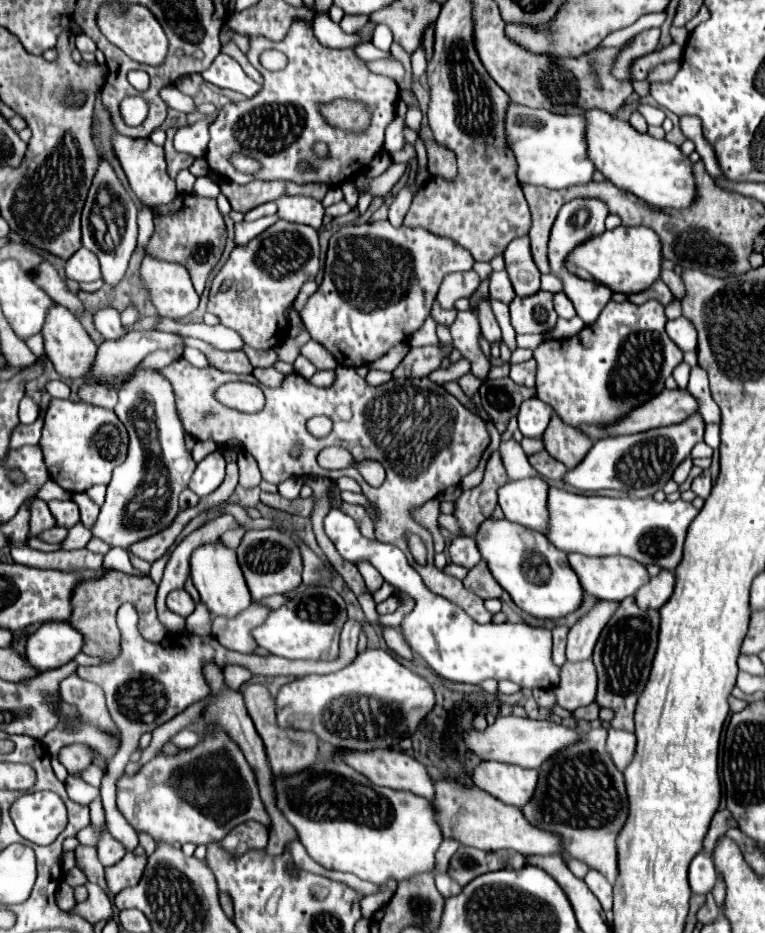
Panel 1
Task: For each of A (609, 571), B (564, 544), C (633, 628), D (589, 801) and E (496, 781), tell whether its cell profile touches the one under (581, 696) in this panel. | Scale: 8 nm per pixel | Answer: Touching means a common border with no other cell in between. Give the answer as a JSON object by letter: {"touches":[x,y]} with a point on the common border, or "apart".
{"A":"apart","B":"apart","C":{"touches":[596,678]},"D":"apart","E":"apart"}

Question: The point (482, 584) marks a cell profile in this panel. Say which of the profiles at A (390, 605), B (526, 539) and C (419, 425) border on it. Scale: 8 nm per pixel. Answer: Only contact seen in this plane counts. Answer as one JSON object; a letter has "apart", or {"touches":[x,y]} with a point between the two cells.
{"A":"apart","B":{"touches":[493,575]},"C":{"touches":[472,591]}}

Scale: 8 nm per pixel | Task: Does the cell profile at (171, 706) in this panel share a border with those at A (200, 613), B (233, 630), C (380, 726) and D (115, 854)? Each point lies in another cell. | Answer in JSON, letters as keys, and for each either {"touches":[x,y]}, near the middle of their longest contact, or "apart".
{"A":{"touches":[196,635]},"B":{"touches":[228,647]},"C":{"touches":[326,673]},"D":{"touches":[118,840]}}

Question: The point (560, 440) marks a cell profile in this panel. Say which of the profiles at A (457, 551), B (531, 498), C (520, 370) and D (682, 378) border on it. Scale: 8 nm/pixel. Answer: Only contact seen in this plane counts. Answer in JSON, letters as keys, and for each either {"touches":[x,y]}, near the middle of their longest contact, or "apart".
{"A":"apart","B":"apart","C":"apart","D":"apart"}

